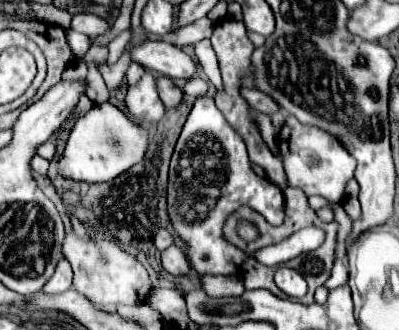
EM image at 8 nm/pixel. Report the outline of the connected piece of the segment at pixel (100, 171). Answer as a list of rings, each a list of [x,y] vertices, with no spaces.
[[[111,102],[95,104],[77,120],[75,128],[71,130],[65,150],[59,158],[59,176],[87,184],[111,182],[111,178],[117,178],[119,174],[123,174],[123,170],[129,170],[131,166],[135,166],[135,162],[141,162],[147,154],[147,146],[149,132],[145,128],[129,120]]]

